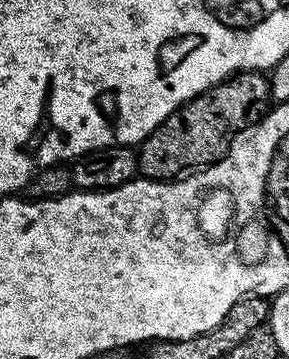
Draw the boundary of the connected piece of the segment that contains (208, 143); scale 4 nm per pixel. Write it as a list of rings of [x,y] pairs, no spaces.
[[[237,71],[229,75],[189,103],[183,103],[145,137],[138,147],[139,174],[153,181],[175,181],[185,173],[217,163],[230,150],[237,135],[264,118],[271,99],[270,79],[265,72]]]

